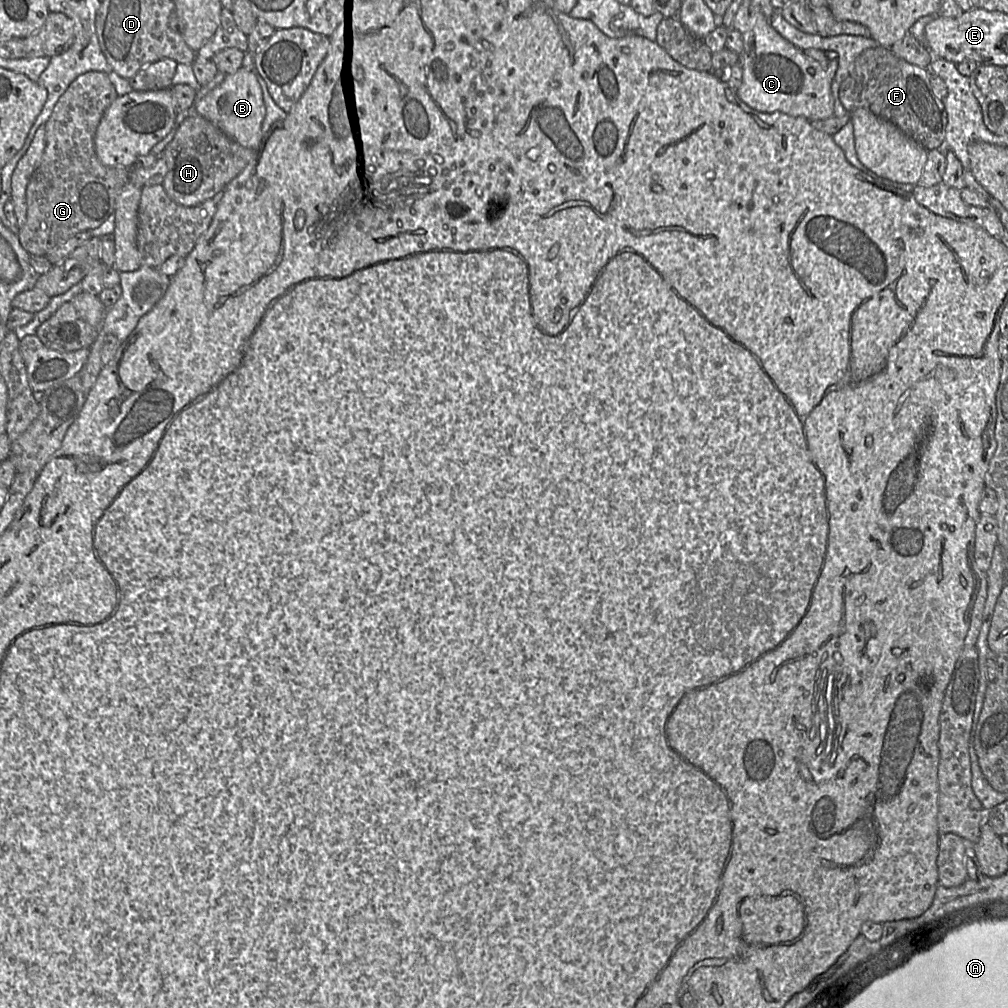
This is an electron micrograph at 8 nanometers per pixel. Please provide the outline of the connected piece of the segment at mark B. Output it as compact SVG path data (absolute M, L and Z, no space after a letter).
M241 68L234 74L226 75L221 84L194 104L194 111L243 147L254 151L259 149L266 109L262 91L251 70Z

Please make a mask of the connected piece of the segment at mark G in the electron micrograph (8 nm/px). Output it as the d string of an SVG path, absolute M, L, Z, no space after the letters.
M91 71L78 76L55 104L45 124L46 146L42 160L26 190L26 222L17 234L20 244L31 256L46 256L75 234L99 227L114 213L116 197L129 181L130 169L101 163L96 155L94 136L104 112L117 97L109 76L103 72Z

